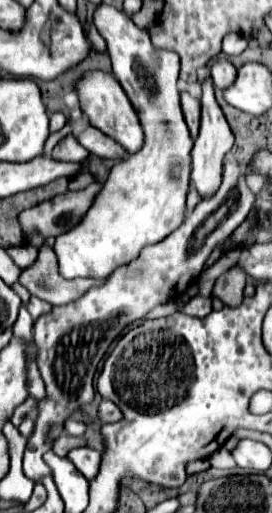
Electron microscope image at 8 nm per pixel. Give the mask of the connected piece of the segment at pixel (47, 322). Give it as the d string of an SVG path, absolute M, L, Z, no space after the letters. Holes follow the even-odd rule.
M227 161L223 167L221 189L215 193L215 197L199 201L199 205L183 221L183 225L175 229L175 233L165 237L161 243L143 249L141 257L131 261L131 265L119 267L107 279L107 285L101 285L99 289L89 289L79 301L73 301L71 305L63 307L53 307L51 313L41 315L37 319L33 327L33 341L37 345L37 365L47 387L47 399L39 401L39 417L35 421L35 431L29 437L23 455L23 471L31 481L41 483L45 477L51 477L53 471L41 457L63 433L63 421L71 417L75 409L93 399L93 375L113 339L129 323L139 321L163 299L179 297L189 287L189 283L201 275L203 265L211 255L213 247L219 241L227 239L245 221L253 203L255 195L245 185L243 167L239 163ZM223 205L227 209L219 225L203 239L197 239L197 229Z

